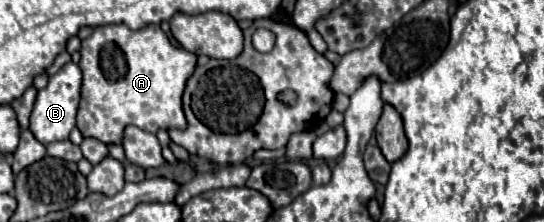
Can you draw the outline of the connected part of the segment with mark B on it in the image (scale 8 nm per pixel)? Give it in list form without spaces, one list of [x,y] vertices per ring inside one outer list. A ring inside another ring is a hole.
[[[66,63],[56,75],[50,77],[48,85],[38,91],[34,111],[30,117],[30,131],[34,137],[48,145],[52,141],[64,141],[68,139],[72,127],[76,125],[76,109],[80,101],[80,83],[82,83],[82,73],[76,63]]]

